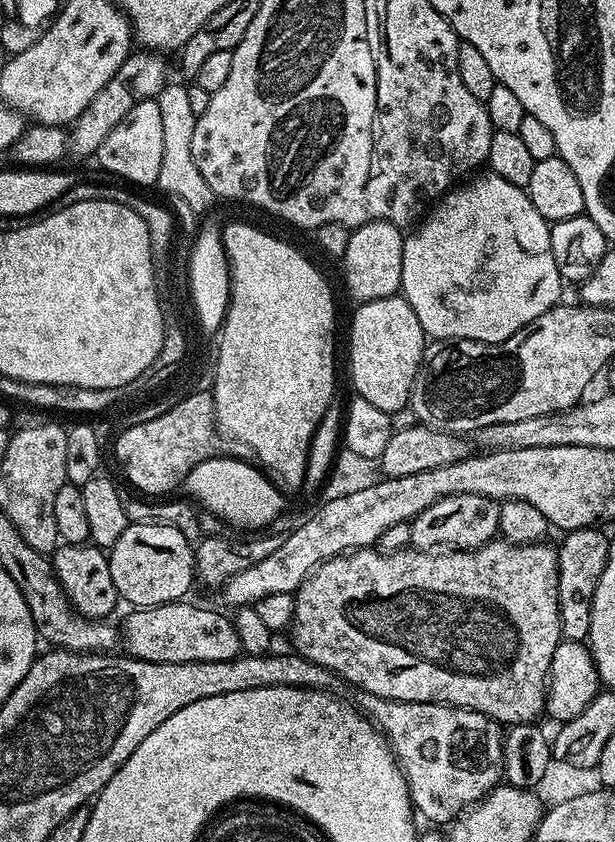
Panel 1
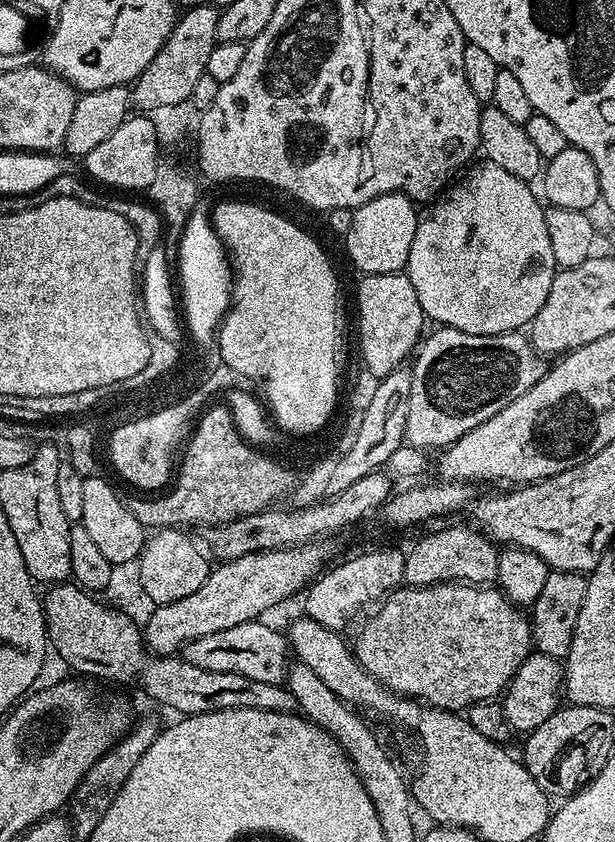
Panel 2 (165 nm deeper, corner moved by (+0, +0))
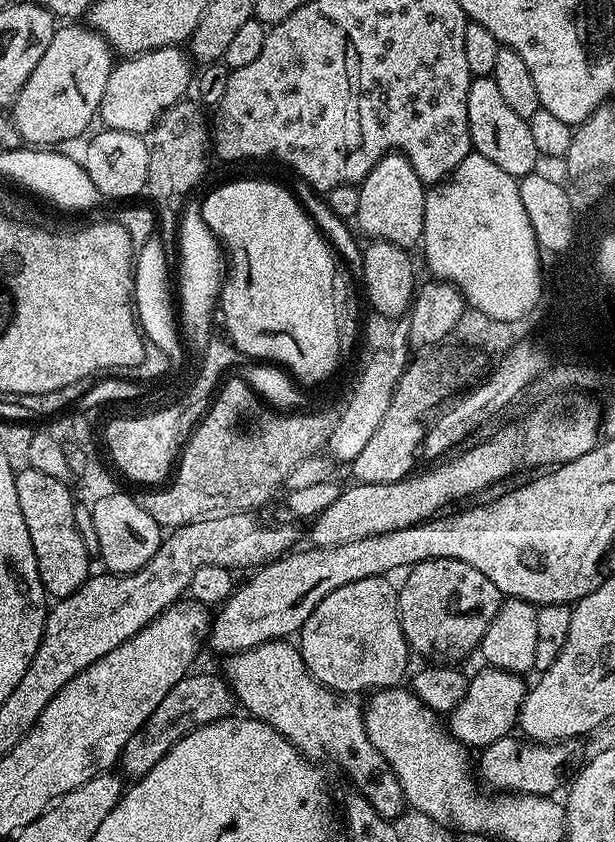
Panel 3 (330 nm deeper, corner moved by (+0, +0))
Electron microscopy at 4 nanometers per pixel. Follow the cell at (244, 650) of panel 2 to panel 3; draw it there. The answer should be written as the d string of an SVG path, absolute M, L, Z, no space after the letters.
M287 639L271 640L265 644L259 644L253 648L247 648L241 652L231 653L227 657L228 660L224 664L222 669L222 675L227 680L229 687L232 689L232 693L237 701L240 700L244 703L244 708L249 717L260 720L264 724L269 724L274 730L278 730L278 734L282 734L284 739L290 741L290 743L296 747L296 749L306 757L307 760L313 762L321 762L320 760L333 760L342 771L348 775L348 780L352 783L351 787L357 792L361 792L363 796L368 799L370 806L374 806L374 810L378 810L378 814L382 814L382 818L394 821L399 818L406 811L406 803L404 800L402 787L399 786L398 778L395 777L394 770L391 769L389 762L386 762L386 758L382 756L375 748L374 744L370 742L370 735L367 734L366 726L364 725L364 709L360 704L356 705L355 699L349 698L347 695L333 692L331 688L326 687L325 684L319 684L315 678L310 674L310 670L306 666L306 662L302 658L299 647L295 643L289 642Z

